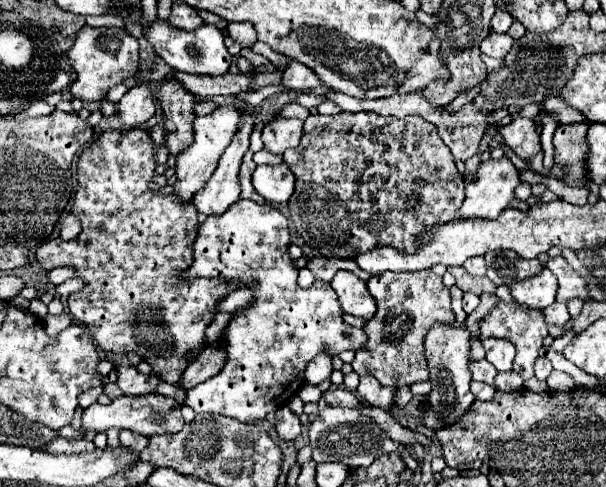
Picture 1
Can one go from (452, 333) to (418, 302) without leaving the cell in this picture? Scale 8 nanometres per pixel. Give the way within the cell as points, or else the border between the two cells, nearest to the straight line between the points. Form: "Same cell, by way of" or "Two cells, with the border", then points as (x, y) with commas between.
Two cells, with the border (428, 378), (427, 362), (423, 347), (425, 335), (437, 322), (452, 323), (454, 321)

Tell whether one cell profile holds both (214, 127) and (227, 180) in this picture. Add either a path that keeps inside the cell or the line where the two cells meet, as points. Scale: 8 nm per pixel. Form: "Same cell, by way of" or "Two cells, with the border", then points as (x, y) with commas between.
Two cells, with the border (191, 201), (192, 196), (204, 186), (205, 181), (212, 177), (222, 154), (232, 143), (233, 137), (236, 136), (242, 117), (241, 107), (243, 103)

